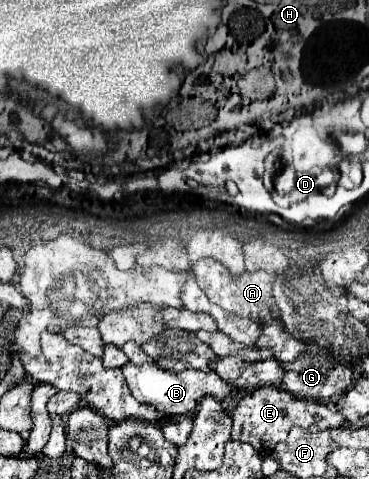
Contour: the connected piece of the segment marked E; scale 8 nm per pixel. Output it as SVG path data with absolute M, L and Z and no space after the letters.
M263 387L263 389L257 389L253 393L247 393L239 401L239 405L235 407L231 439L241 441L241 443L249 443L259 453L265 455L279 441L283 441L285 435L295 425L303 427L305 431L323 431L323 429L331 429L331 427L343 427L343 423L345 423L345 415L337 413L335 409L329 409L323 403L297 399L297 397L293 397L285 391L279 391L275 387Z

